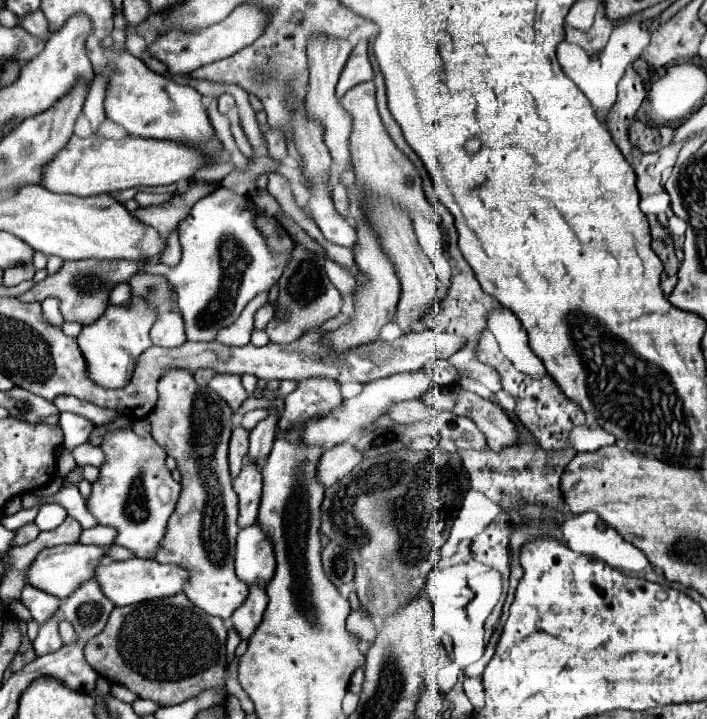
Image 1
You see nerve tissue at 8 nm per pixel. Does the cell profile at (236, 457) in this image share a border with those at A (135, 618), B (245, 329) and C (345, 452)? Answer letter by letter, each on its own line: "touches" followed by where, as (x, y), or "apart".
A: apart
B: apart
C: apart

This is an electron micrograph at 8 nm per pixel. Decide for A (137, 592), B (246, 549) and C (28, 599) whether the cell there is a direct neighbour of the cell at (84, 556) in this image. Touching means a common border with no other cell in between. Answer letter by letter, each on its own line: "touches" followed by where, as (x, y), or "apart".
A: touches (95, 568)
B: apart
C: touches (43, 591)

